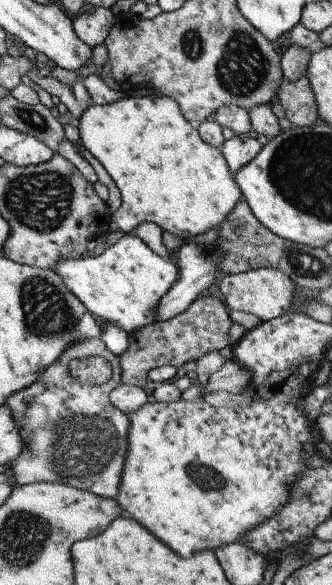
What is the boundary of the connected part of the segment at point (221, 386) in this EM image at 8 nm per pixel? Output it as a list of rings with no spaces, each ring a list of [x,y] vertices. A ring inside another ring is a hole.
[[[227,360],[223,368],[215,372],[207,380],[207,393],[211,391],[231,392],[231,394],[241,395],[243,388],[249,384],[249,372],[239,368],[237,360]]]

